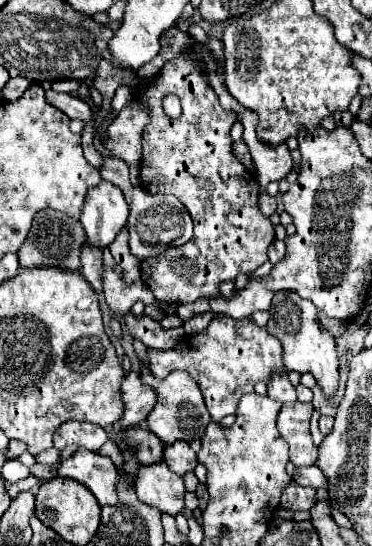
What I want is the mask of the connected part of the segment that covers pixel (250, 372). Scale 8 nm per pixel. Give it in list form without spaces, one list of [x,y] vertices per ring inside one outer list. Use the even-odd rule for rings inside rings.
[[[216,315],[208,329],[198,335],[184,337],[170,351],[148,349],[150,367],[154,377],[160,379],[160,371],[188,371],[202,389],[208,413],[212,421],[222,421],[226,415],[234,415],[240,397],[254,391],[258,381],[268,383],[270,373],[282,367],[282,345],[274,339],[266,327],[258,327],[252,319],[230,319],[228,315]]]

